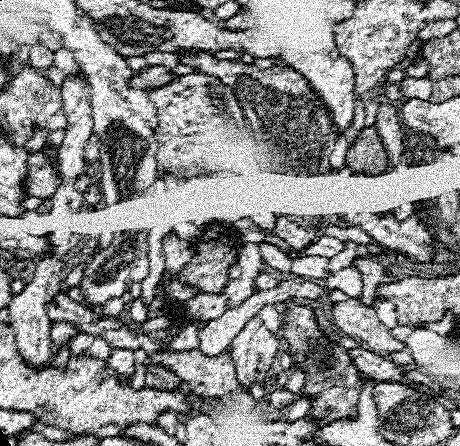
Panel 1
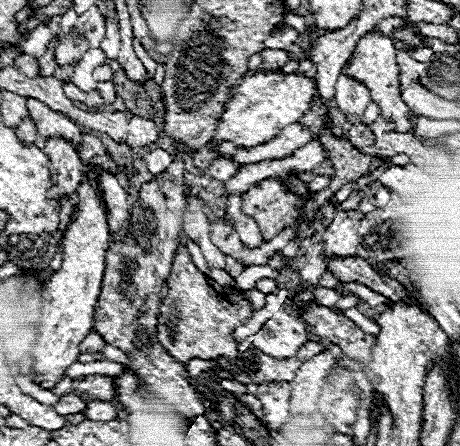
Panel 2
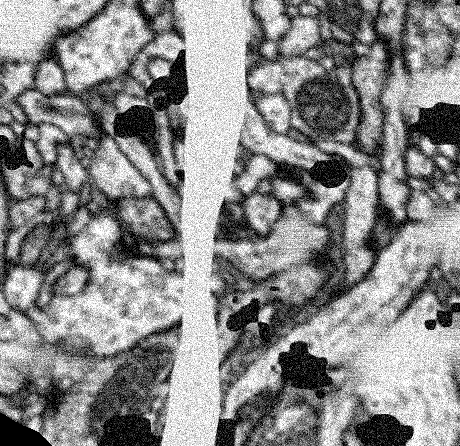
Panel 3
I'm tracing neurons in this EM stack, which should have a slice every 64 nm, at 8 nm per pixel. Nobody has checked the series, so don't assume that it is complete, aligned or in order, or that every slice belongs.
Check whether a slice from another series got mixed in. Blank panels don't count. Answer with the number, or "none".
none

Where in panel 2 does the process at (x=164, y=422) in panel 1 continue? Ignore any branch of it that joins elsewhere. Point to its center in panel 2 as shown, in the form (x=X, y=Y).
(x=401, y=113)

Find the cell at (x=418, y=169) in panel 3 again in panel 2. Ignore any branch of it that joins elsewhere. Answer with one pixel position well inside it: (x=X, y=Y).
(x=95, y=388)

